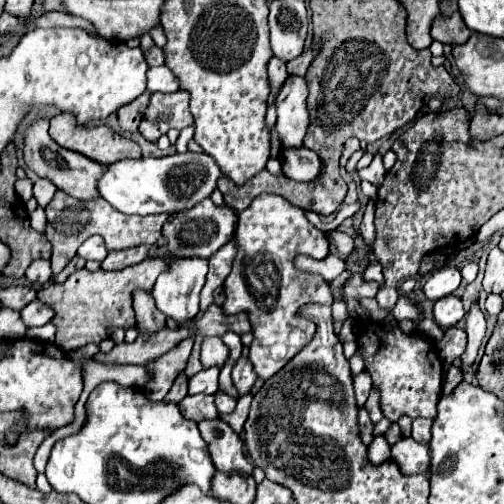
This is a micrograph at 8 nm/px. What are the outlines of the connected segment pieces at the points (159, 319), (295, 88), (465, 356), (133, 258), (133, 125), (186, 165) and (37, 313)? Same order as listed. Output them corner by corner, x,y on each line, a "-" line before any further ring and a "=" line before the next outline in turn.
136,291
134,311
136,311
136,321
138,321
136,327
140,333
158,333
166,329
166,317
156,309
150,293
=
290,75
276,97
278,121
275,129
284,149
302,147
302,139
308,129
308,111
306,111
308,87
304,77
=
478,303
472,305
468,317
466,317
466,333
468,333
468,347
466,351
462,353
462,369
470,369
472,363
476,361
476,355
478,355
478,349
482,345
482,339
484,339
484,331
486,331
486,319
484,319
484,313
480,311
=
138,245
132,249
122,249
122,251
108,251
108,257
102,261
102,269
112,271
112,269
124,269
130,265
136,265
148,257
148,247
=
144,91
136,101
132,101
132,103
118,109
118,119
120,119
122,131
130,131
130,133
138,131
138,125
140,125
142,117
144,117
150,95
152,95
150,91
=
174,153
168,157
142,157
122,159
108,167
98,183
100,195
118,211
126,215
150,213
176,213
192,209
202,199
210,197
218,179
224,177
222,169
208,153
=
32,301
20,311
20,317
26,327
40,327
52,319
52,309
42,301

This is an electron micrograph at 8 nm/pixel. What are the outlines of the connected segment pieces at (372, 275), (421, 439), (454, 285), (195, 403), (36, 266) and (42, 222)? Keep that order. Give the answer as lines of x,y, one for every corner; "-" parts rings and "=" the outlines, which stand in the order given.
377,261
370,262
368,267
365,269
363,275
366,281
376,281
380,285
384,284
384,277
383,277
383,267
380,266
381,264
=
416,417
414,423
412,423
412,437
418,443
428,443
430,435
432,435
432,423
434,423
434,419
426,419
426,417
418,419
=
442,267
442,269
436,269
434,273
430,273
430,277
424,285
424,293
428,299
438,301
440,297
452,295
460,287
460,283
462,283
462,277
456,267
=
188,395
178,405
180,405
182,415
192,421
218,417
218,409
214,405
214,395
=
38,259
36,263
32,263
28,269
26,269
26,279
30,283
38,283
38,285
44,285
48,283
52,277
52,271
50,271
50,261
46,259
=
38,207
38,209
30,215
30,225
32,225
38,233
44,233
44,231
46,231
48,221
46,221
46,213
44,213
42,207

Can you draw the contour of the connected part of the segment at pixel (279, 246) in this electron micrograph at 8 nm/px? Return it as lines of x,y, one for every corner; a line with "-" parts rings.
262,193
238,215
236,227
238,255
232,271
224,281
226,301
224,313
246,311
254,327
254,341
250,345
250,361
260,379
270,379
278,373
300,349
304,349
314,333
316,325
310,319
300,317
300,307
306,303
331,306
334,295
330,285
320,275
308,275
294,267
298,253
324,259
330,253
330,245
320,229
316,229
296,205
290,205
280,195

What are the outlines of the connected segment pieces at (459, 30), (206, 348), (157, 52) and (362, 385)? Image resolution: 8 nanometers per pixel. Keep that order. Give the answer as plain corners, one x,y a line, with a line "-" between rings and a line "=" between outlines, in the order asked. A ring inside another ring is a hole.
454,11
452,15
440,13
432,23
432,39
438,39
450,47
466,43
470,39
470,35
472,35
472,31
464,25
458,11
=
206,337
204,339
204,343
202,343
202,355
200,355
204,369
208,369
212,365
218,365
222,369
226,357
228,357
228,347
222,343
220,337
=
154,47
152,51
148,51
148,53
144,53
144,55
146,55
146,61
148,61
150,67
152,67
152,65
164,65
164,63
166,63
164,49
160,49
160,47
=
358,373
354,377
354,391
356,391
356,401
358,401
358,407
362,407
368,399
368,393
370,393
370,387
372,387
372,379
368,377
368,373

